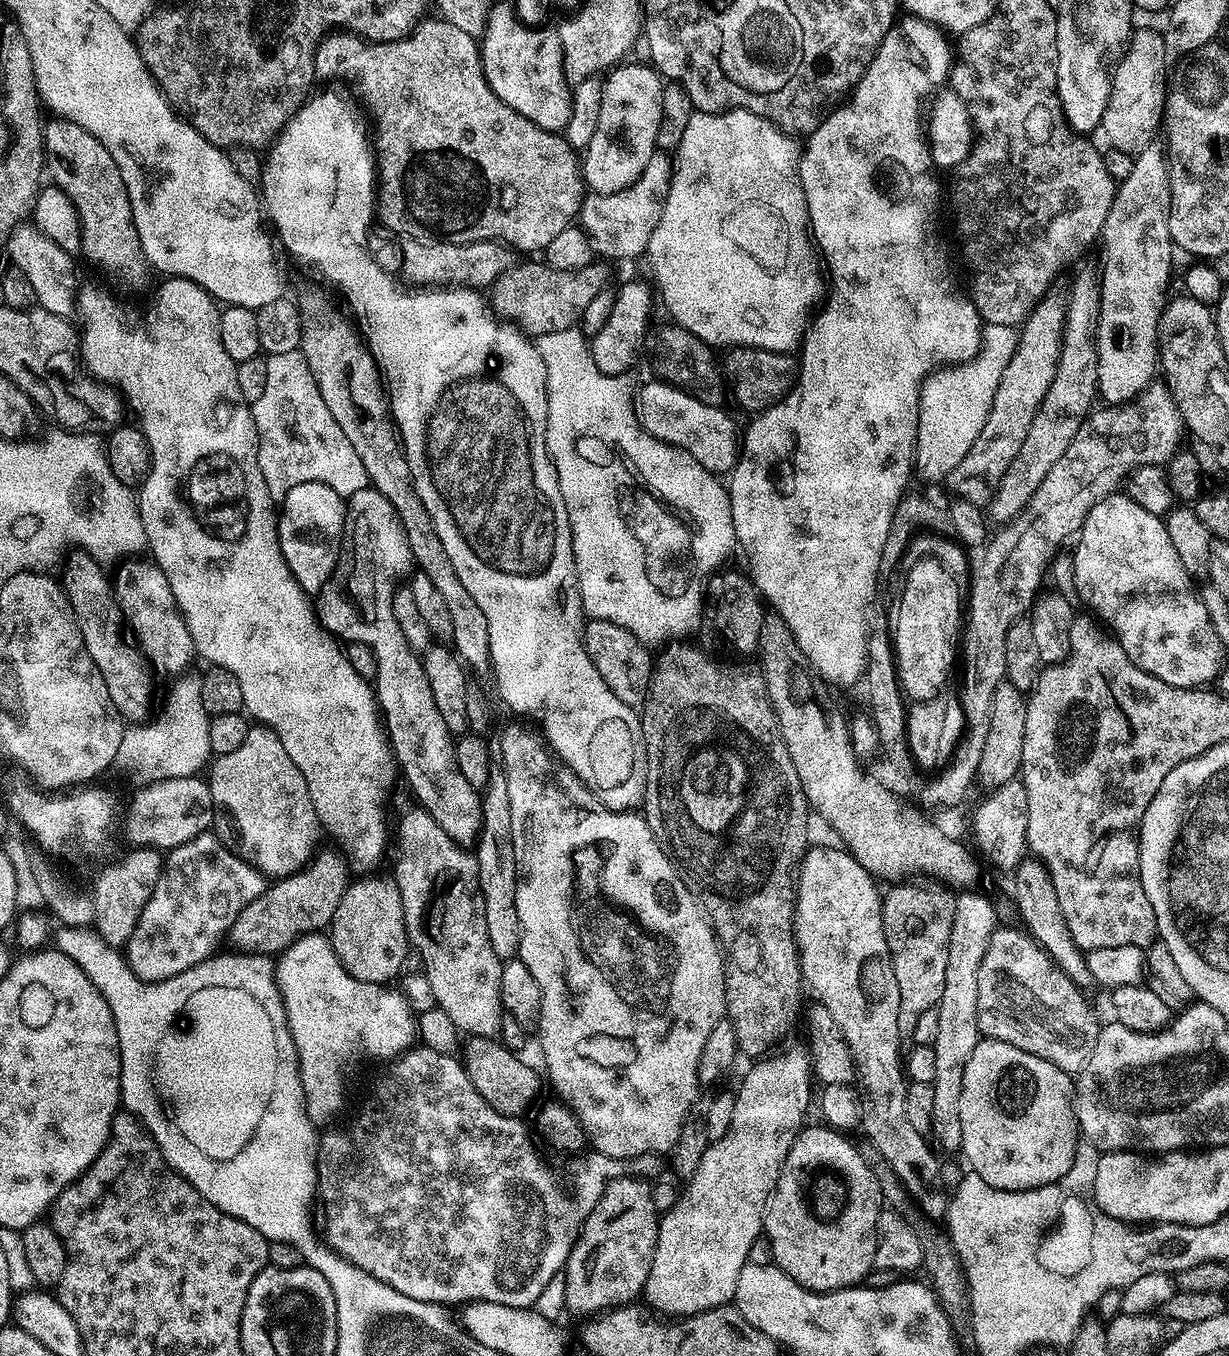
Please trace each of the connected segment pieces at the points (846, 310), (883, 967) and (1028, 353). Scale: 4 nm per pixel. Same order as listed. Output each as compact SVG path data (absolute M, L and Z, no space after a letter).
M915 18L909 21L904 32L900 26L893 26L889 30L870 66L864 71L863 78L852 89L850 99L833 108L811 136L807 137L805 144L808 145L803 145L800 153L800 181L806 194L810 235L827 271L828 268L832 271L831 287L832 284L836 287L844 304L825 303L815 313L798 352L796 384L783 400L779 400L772 408L765 408L753 419L756 421L748 429L743 429L740 458L726 480L736 538L739 547L744 547L744 552L748 555L747 571L752 583L760 591L767 607L780 616L782 622L786 622L798 650L802 650L812 666L812 671L832 686L852 684L855 680L857 683L868 666L870 612L867 612L867 608L876 596L876 579L882 575L882 546L886 546L896 508L909 491L908 479L913 479L914 476L916 435L920 429L920 385L928 372L941 364L972 360L980 349L982 339L982 321L972 301L964 294L952 296L952 272L948 269L948 260L944 257L942 248L932 248L928 240L916 240L916 216L908 216L904 208L896 208L896 212L892 212L892 208L888 208L888 204L884 204L884 200L880 200L880 196L872 192L872 180L868 180L868 176L872 176L872 164L876 164L876 160L884 160L884 156L900 156L900 160L920 160L920 156L925 156L930 151L925 137L924 140L920 137L920 99L928 91L931 93L937 86L943 85L950 76L950 65L954 56L950 51L949 37L934 24Z
M812 846L805 851L794 880L796 917L792 922L799 952L800 975L803 983L812 987L818 1003L830 1010L830 1015L834 1022L838 1022L838 1030L842 1030L844 1040L852 1052L860 1095L859 1131L868 1135L869 1142L888 1163L891 1175L896 1176L912 1195L919 1211L925 1217L938 1218L936 1216L943 1217L947 1213L950 1196L947 1191L944 1193L944 1184L940 1181L940 1164L932 1153L933 1145L928 1145L924 1141L927 1140L925 1133L914 1130L910 1118L906 1118L906 1090L909 1081L902 1067L902 1052L900 1056L902 1037L898 1030L898 981L894 979L892 955L886 946L886 934L882 926L882 892L881 889L876 889L875 883L877 881L872 873L867 872L851 852L843 847Z
M1045 298L1029 313L1018 332L1016 350L1002 378L998 382L998 390L994 390L994 402L990 406L990 414L978 434L974 438L974 446L950 470L946 484L957 493L959 499L968 500L971 504L983 505L990 496L990 486L984 480L997 482L1006 474L1010 462L1022 447L1022 442L1029 433L1030 424L1034 421L1035 412L1046 396L1054 379L1056 364L1059 362L1060 343L1063 338L1065 301Z

